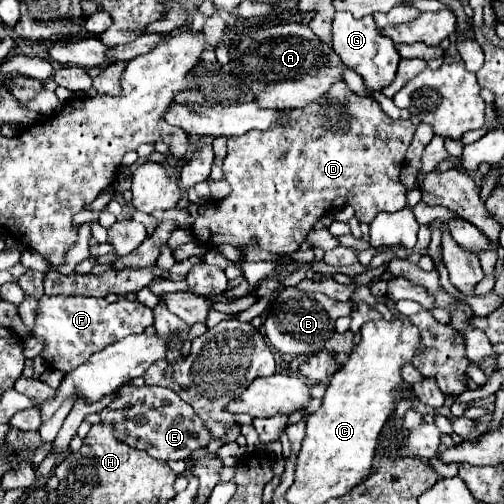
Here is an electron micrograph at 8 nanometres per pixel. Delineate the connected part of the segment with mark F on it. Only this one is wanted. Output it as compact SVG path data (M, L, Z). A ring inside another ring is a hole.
M43 296L37 306L37 326L33 336L45 342L45 348L41 356L45 358L47 366L67 374L71 368L83 364L95 350L103 350L109 344L115 344L117 340L123 340L131 334L143 334L147 326L154 322L153 310L147 308L141 302L129 302L125 298L119 298L115 304L109 304L105 298L71 298L71 296Z

